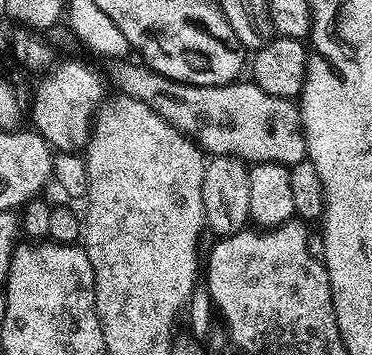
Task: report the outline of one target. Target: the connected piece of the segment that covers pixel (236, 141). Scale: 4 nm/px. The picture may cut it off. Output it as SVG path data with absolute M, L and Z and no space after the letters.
M134 60L123 61L119 66L122 67L114 74L115 84L122 89L119 91L127 98L148 104L152 112L193 138L207 155L231 154L247 164L279 162L289 167L307 161L302 115L291 99L272 96L250 80L235 80L226 86L188 86L163 78Z

